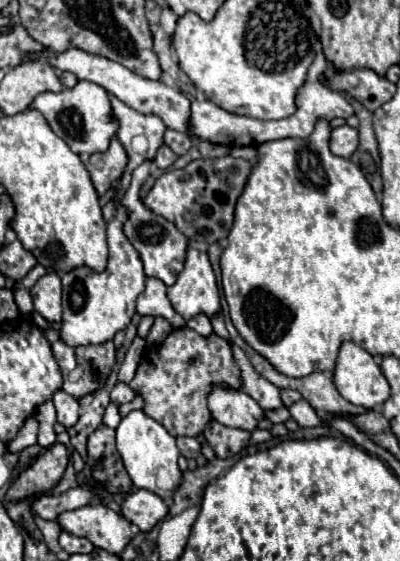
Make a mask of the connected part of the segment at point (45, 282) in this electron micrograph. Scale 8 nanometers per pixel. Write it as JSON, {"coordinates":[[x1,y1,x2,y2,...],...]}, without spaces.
{"coordinates":[[45,274,39,278,37,288,31,288,35,310,47,318,49,322,61,322,63,306,61,306,61,280,57,274]]}

